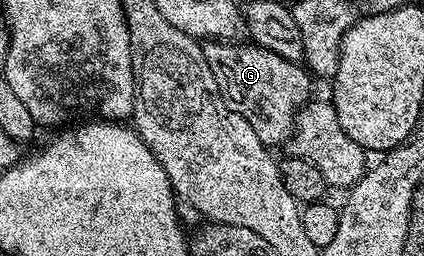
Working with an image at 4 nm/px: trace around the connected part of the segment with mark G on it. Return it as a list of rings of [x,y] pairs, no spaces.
[[[207,40],[202,45],[204,59],[212,67],[212,75],[222,92],[227,107],[236,111],[260,135],[267,147],[289,142],[294,132],[294,121],[307,101],[311,100],[312,77],[299,62],[289,61],[276,51],[268,51],[253,43],[231,43]]]

